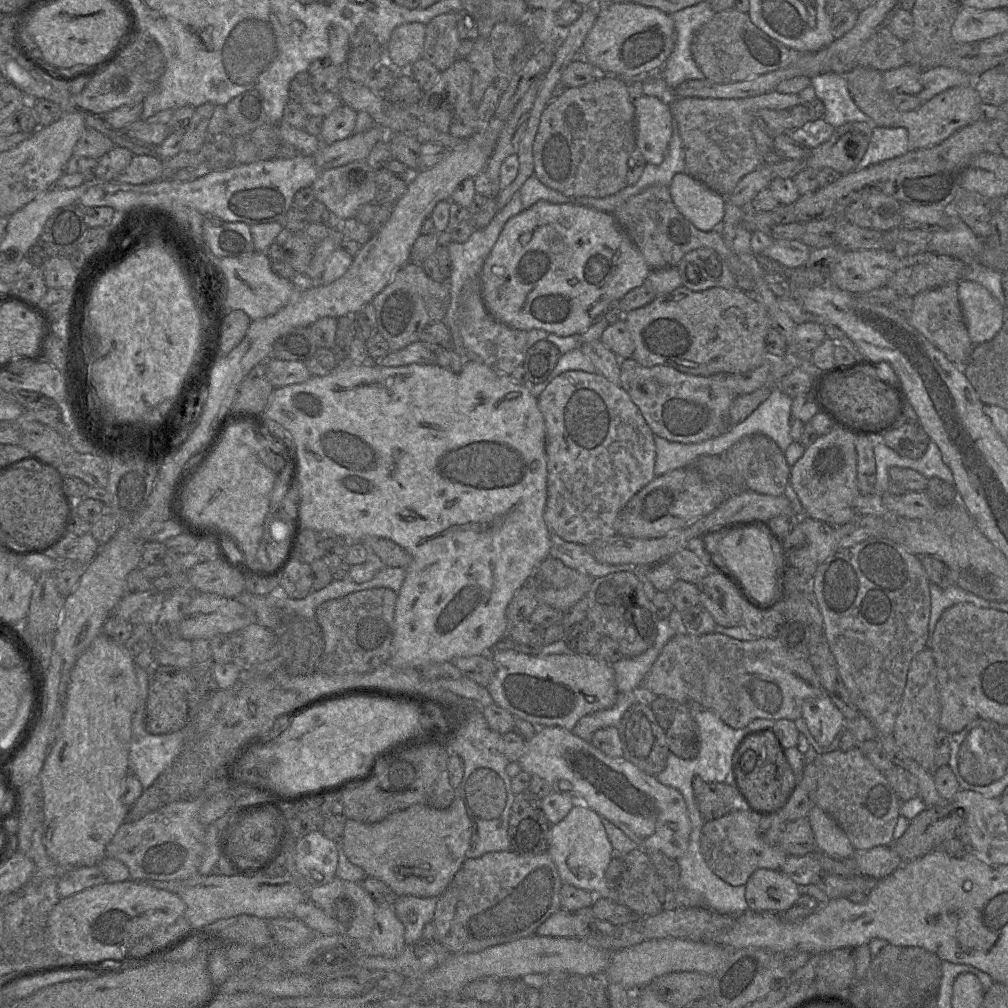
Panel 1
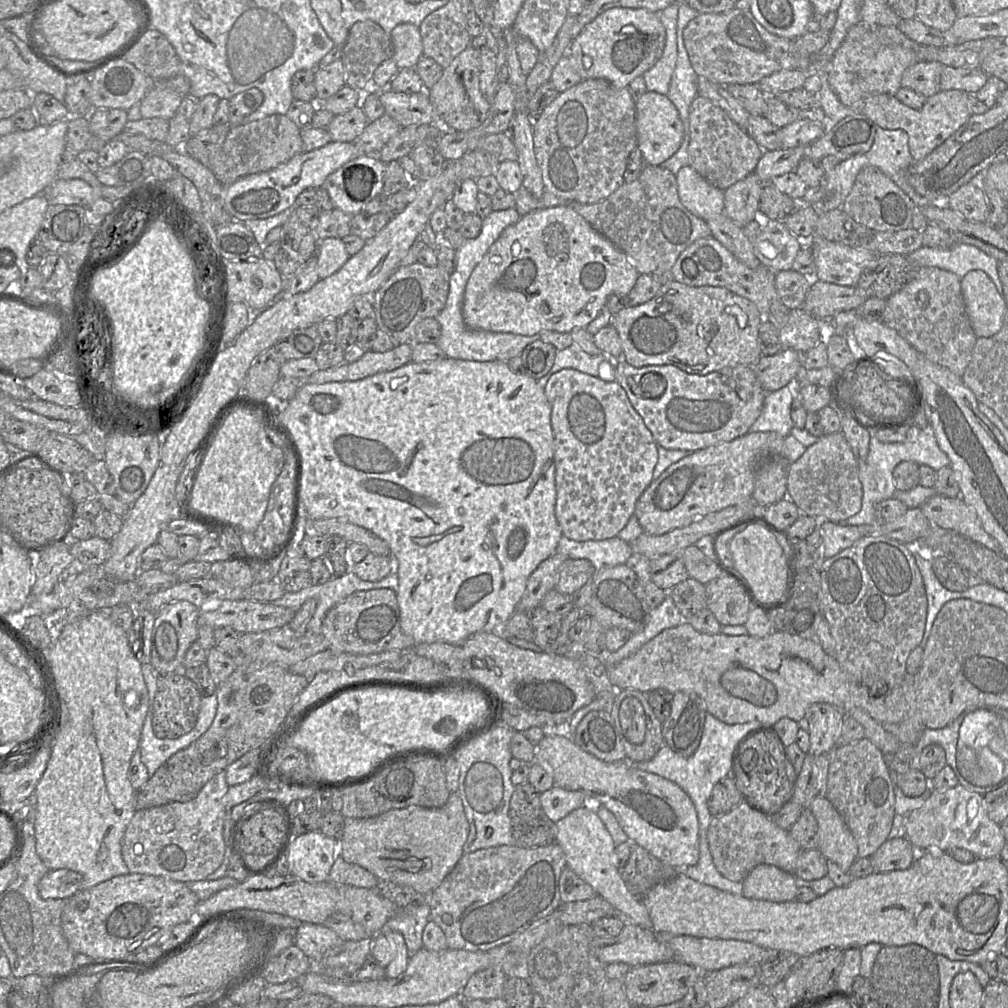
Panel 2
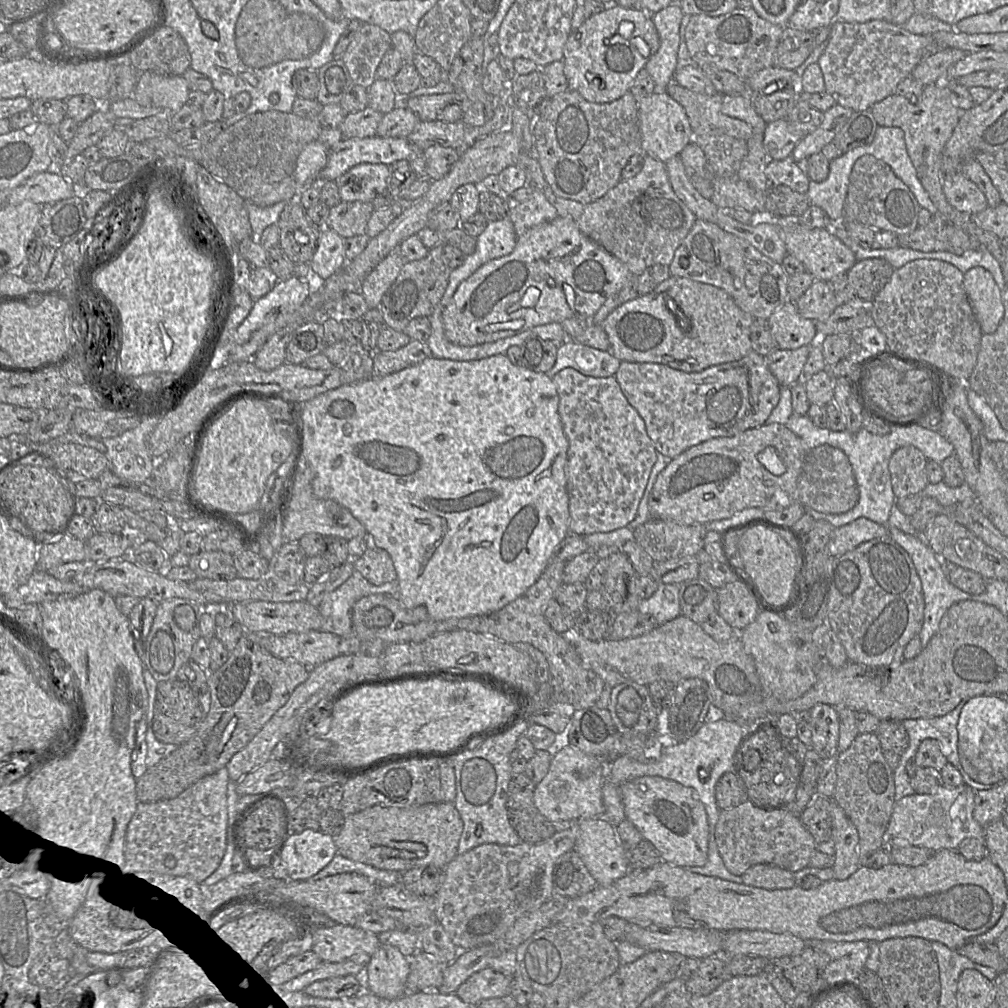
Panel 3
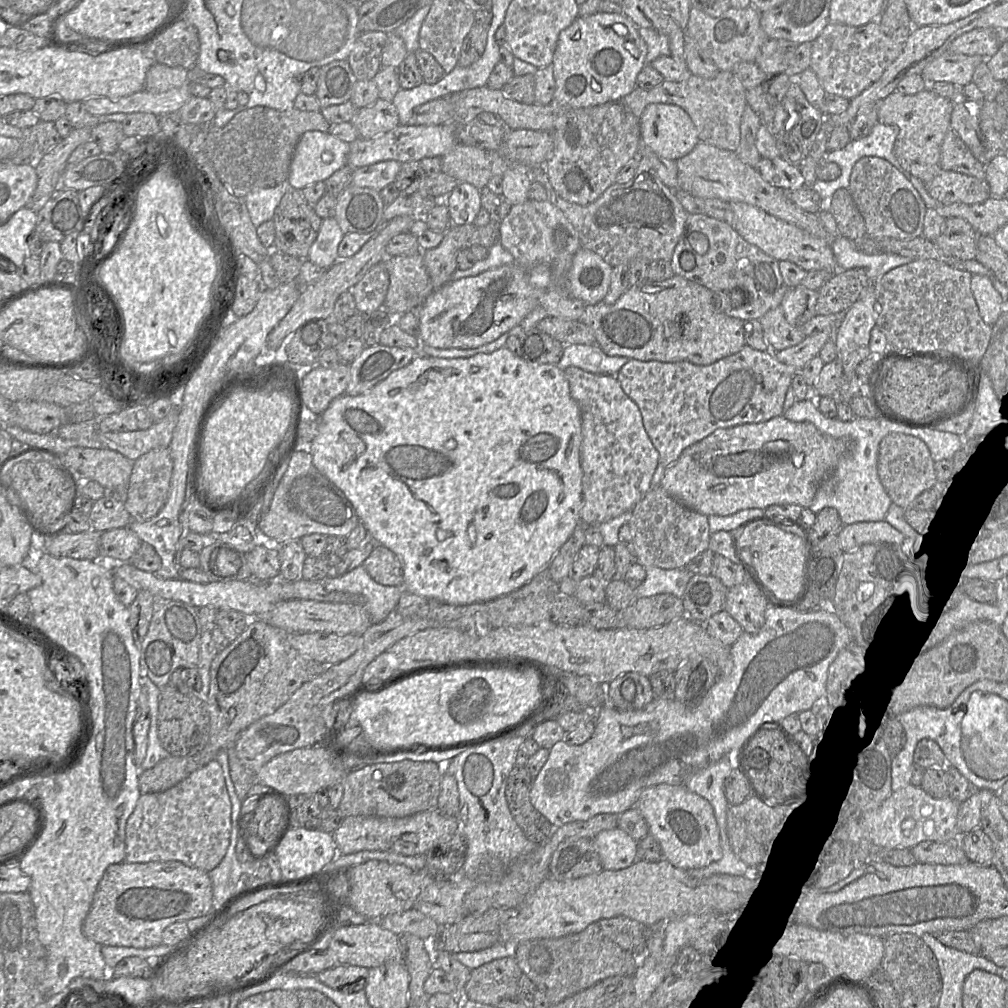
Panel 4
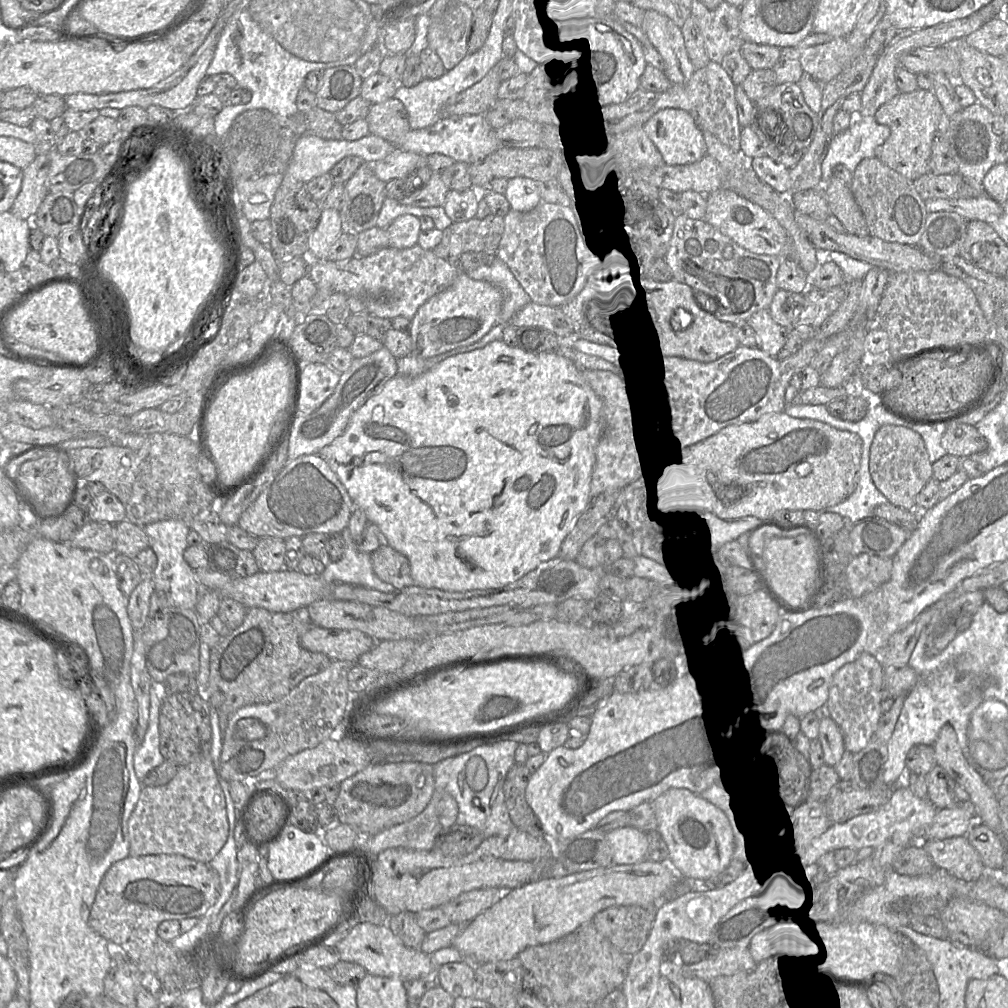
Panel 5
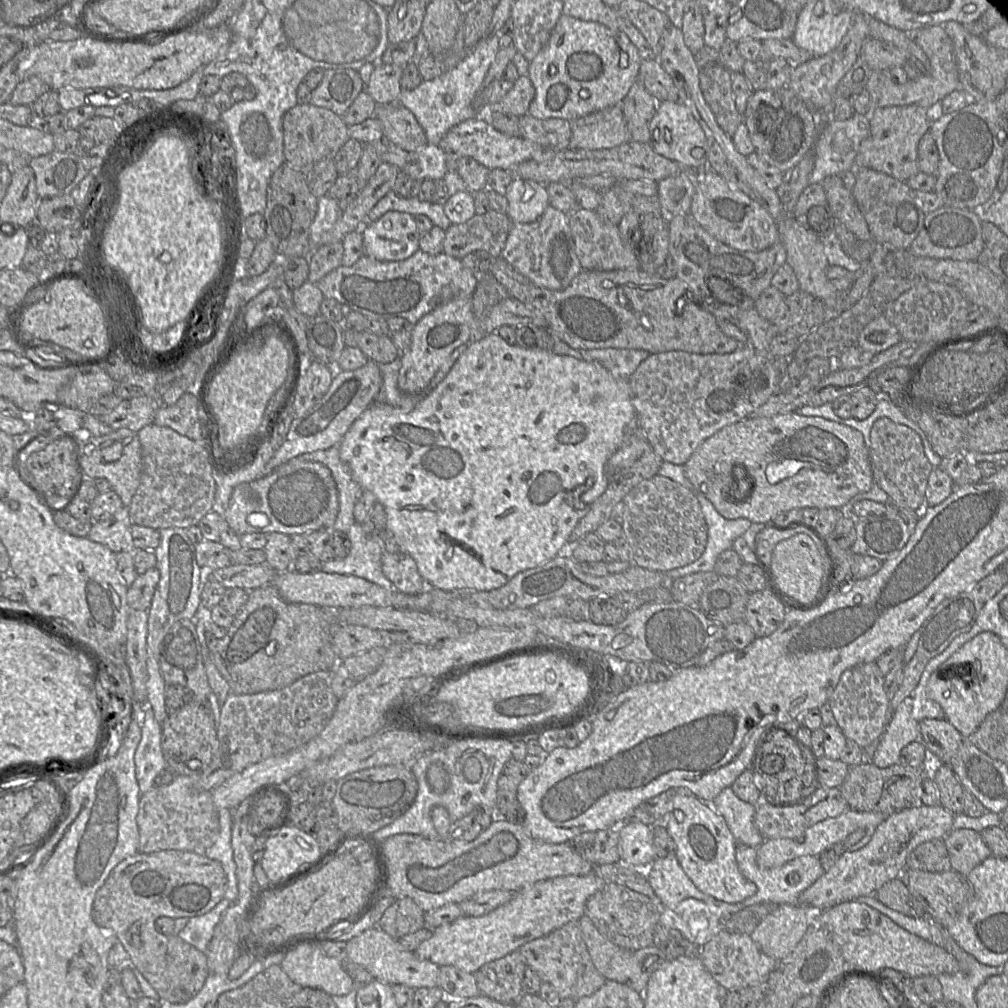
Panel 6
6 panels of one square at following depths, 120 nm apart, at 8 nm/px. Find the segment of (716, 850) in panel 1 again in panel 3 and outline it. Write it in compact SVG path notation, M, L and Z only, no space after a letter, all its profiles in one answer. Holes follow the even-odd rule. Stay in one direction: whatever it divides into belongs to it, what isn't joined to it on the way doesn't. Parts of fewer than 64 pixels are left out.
M750 800L720 812L715 841L724 865L736 876L742 876L756 864L776 865L795 874L808 867L817 845L799 816L784 808L760 808Z

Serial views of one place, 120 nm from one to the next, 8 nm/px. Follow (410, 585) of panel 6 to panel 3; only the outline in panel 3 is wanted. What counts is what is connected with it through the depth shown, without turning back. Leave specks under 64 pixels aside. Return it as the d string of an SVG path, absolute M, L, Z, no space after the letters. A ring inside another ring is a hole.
M370 545L362 556L353 560L355 570L377 586L397 580L393 560L382 548Z

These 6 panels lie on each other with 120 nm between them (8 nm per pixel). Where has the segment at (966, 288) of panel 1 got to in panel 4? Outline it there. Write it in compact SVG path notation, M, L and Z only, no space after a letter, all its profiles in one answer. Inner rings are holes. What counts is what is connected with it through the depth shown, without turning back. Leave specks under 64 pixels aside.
M972 275L970 287L982 320L992 327L1004 311L1001 296L987 276Z

